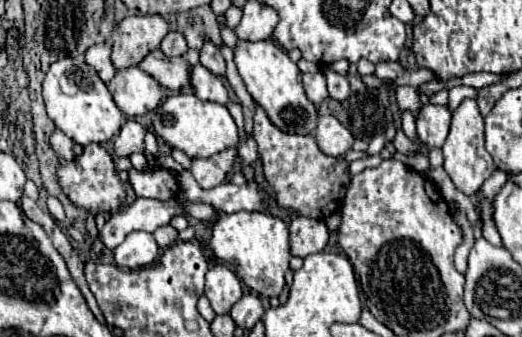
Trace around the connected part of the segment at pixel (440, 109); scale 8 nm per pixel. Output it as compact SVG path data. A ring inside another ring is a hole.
M422 106L416 118L416 142L432 148L442 148L450 128L450 110L444 106Z

